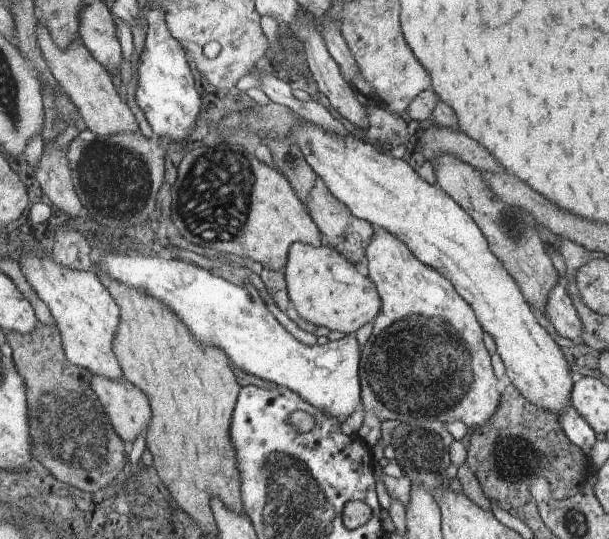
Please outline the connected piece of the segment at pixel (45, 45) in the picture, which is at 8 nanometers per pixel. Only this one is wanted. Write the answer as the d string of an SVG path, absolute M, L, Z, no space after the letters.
M39 16L36 17L36 21L39 46L43 51L43 57L50 66L58 85L79 107L86 127L101 136L111 136L120 132L139 132L136 117L134 117L132 109L120 99L120 95L112 83L109 69L102 65L80 41L74 39L67 48L60 47L55 43L49 27L42 24Z

